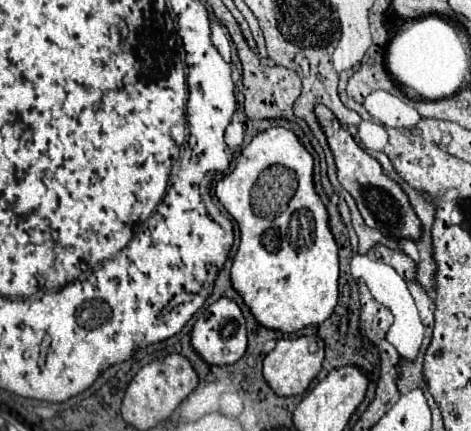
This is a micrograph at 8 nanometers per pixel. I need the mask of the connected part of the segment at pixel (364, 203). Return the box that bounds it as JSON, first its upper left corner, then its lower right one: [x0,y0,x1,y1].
[314,104,420,240]

